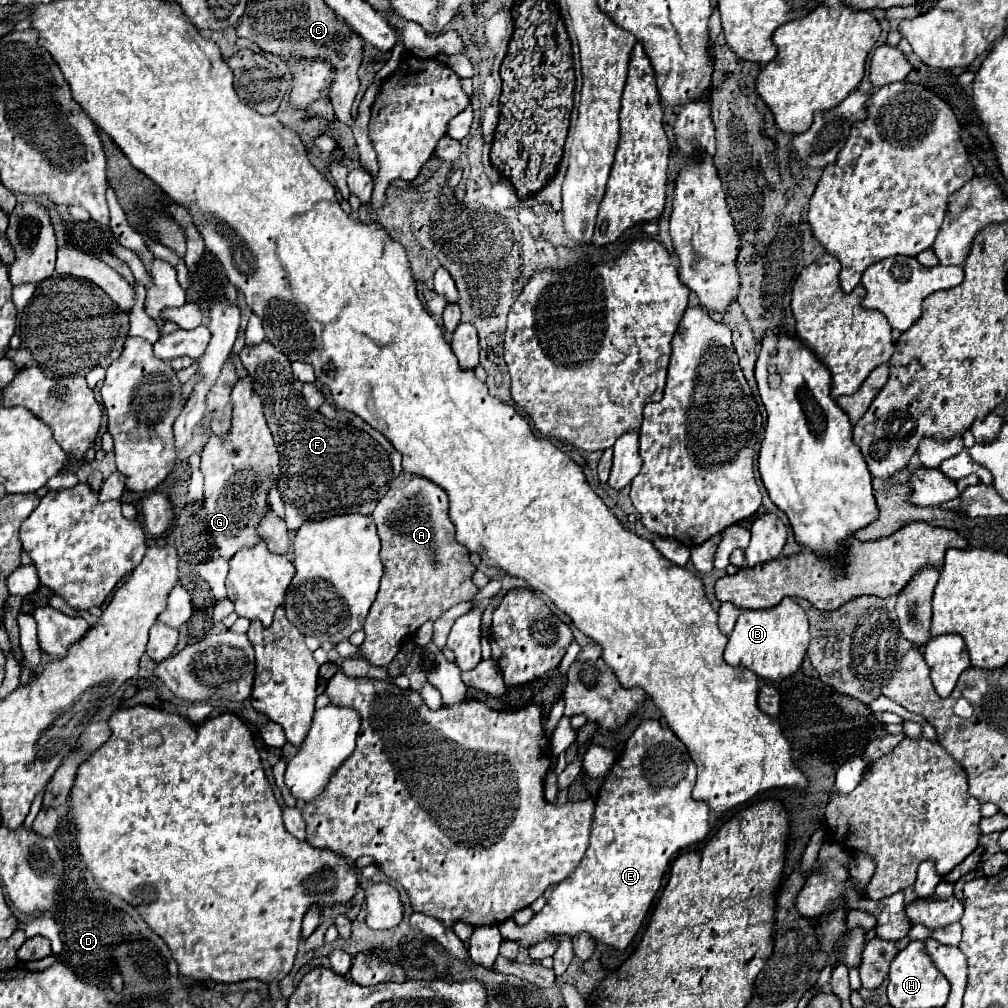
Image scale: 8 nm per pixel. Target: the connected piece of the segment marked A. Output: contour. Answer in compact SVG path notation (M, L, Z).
M400 473L392 479L388 493L378 501L372 519L378 527L382 541L380 557L384 561L384 577L380 591L364 623L366 639L360 645L360 655L368 655L370 665L388 667L400 649L400 641L414 635L426 621L436 621L444 611L462 601L472 601L478 595L478 587L472 583L476 567L470 563L470 553L454 537L454 525L448 517L448 495L442 487L422 475Z

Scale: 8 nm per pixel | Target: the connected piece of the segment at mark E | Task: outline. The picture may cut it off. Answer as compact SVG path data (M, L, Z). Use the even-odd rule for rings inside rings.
M646 719L636 727L600 787L584 857L566 881L554 887L544 909L530 923L518 925L512 917L502 921L498 925L502 939L532 947L554 935L574 937L578 933L590 933L596 941L616 949L626 949L632 943L662 887L670 859L684 847L704 841L710 833L706 805L698 805L692 799L696 767L688 751L680 753L682 749L680 739L658 721ZM654 753L666 753L670 757L654 757ZM680 763L686 771L672 775L664 783L656 781L662 779L658 777L662 771L672 765L680 767Z

